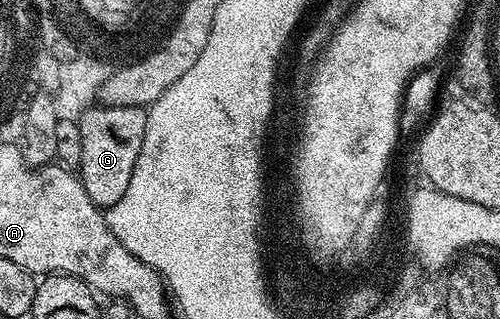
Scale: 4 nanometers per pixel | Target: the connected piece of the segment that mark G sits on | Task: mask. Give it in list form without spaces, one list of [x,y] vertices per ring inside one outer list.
[[[90,106],[77,117],[84,149],[80,157],[80,179],[96,207],[105,210],[124,198],[124,190],[128,190],[128,182],[132,182],[132,170],[140,154],[140,146],[144,146],[146,114],[147,109],[142,106],[116,107],[106,111],[97,111]]]

